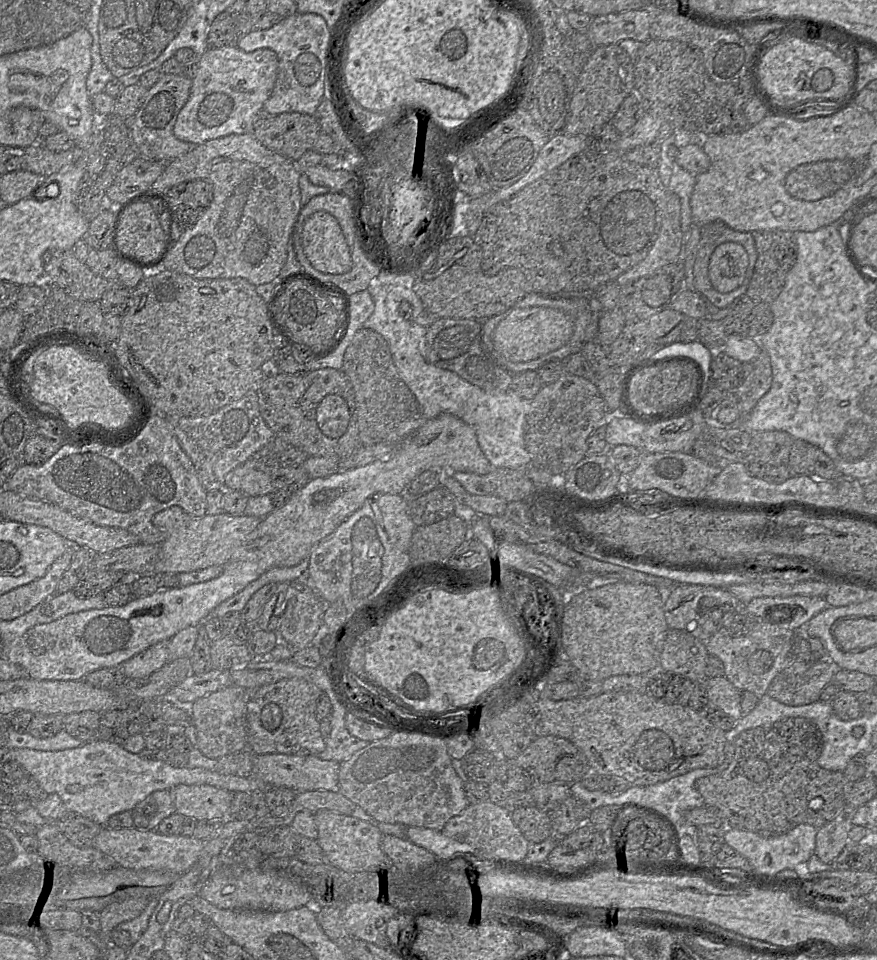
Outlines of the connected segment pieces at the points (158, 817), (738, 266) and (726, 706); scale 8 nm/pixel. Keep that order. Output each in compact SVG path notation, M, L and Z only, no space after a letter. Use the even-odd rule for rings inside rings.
M170 790L154 791L132 810L134 827L140 830L156 830L163 819L175 812Z
M736 242L719 245L710 257L710 283L720 293L733 292L746 276L748 254Z
M725 676L708 678L705 687L712 706L718 707L734 720L741 719L741 691Z

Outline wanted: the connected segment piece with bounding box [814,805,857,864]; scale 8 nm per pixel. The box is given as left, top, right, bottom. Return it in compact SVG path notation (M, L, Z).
M845 806L830 822L818 828L814 854L826 864L830 864L849 841L848 833L857 808Z

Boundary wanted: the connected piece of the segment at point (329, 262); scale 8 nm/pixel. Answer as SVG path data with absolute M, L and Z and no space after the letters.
M326 211L309 216L302 230L303 251L321 273L341 275L352 267L352 256L338 220Z

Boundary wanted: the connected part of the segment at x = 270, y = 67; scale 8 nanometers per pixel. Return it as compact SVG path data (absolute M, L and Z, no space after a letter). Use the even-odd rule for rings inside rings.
M236 45L208 48L198 58L191 94L179 112L173 133L193 145L229 135L252 133L262 107L270 97L278 72L278 57L271 49L244 52Z

